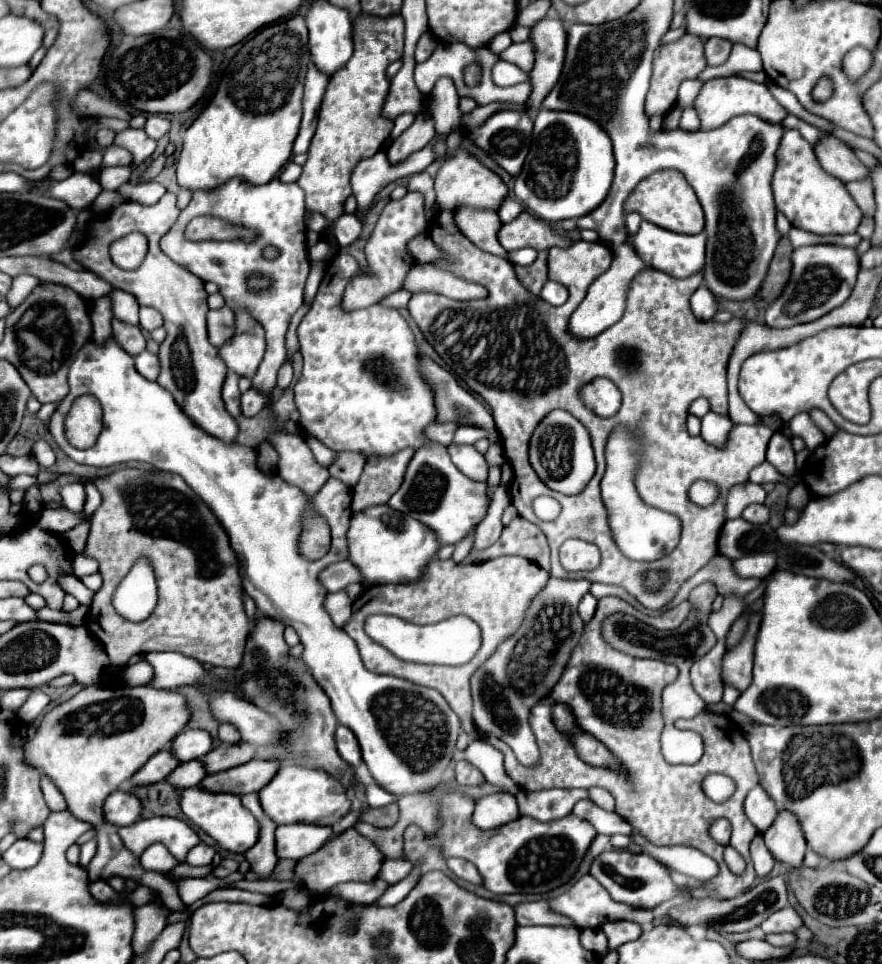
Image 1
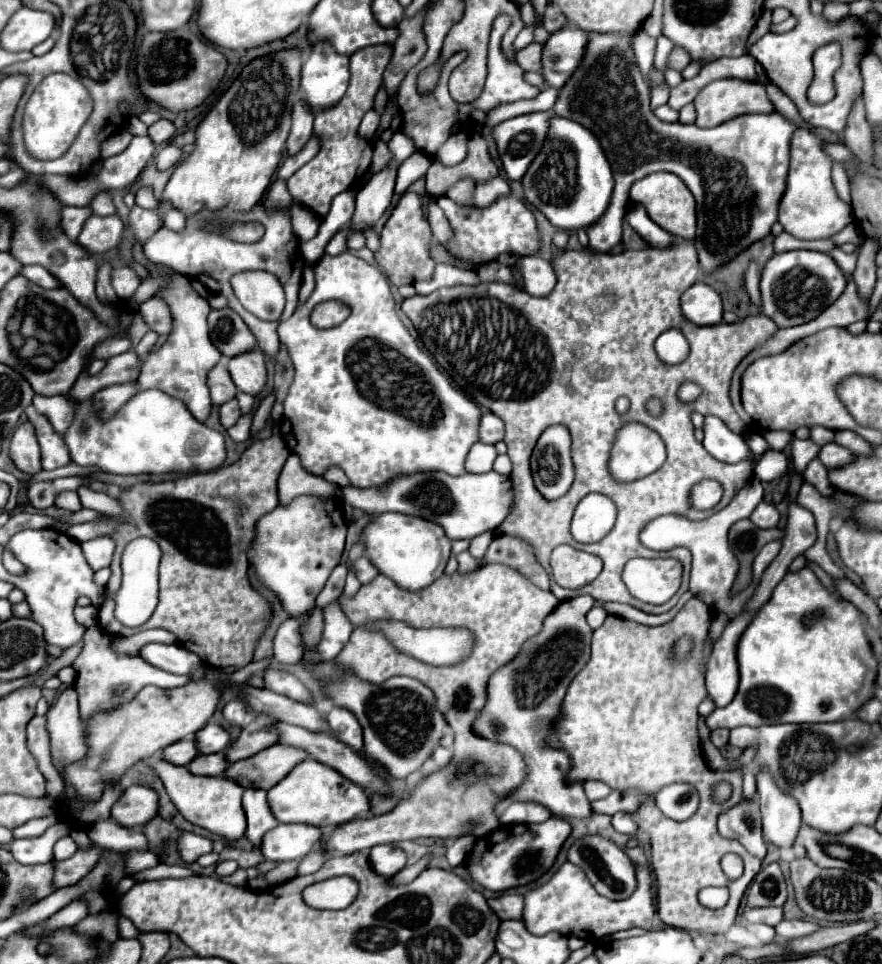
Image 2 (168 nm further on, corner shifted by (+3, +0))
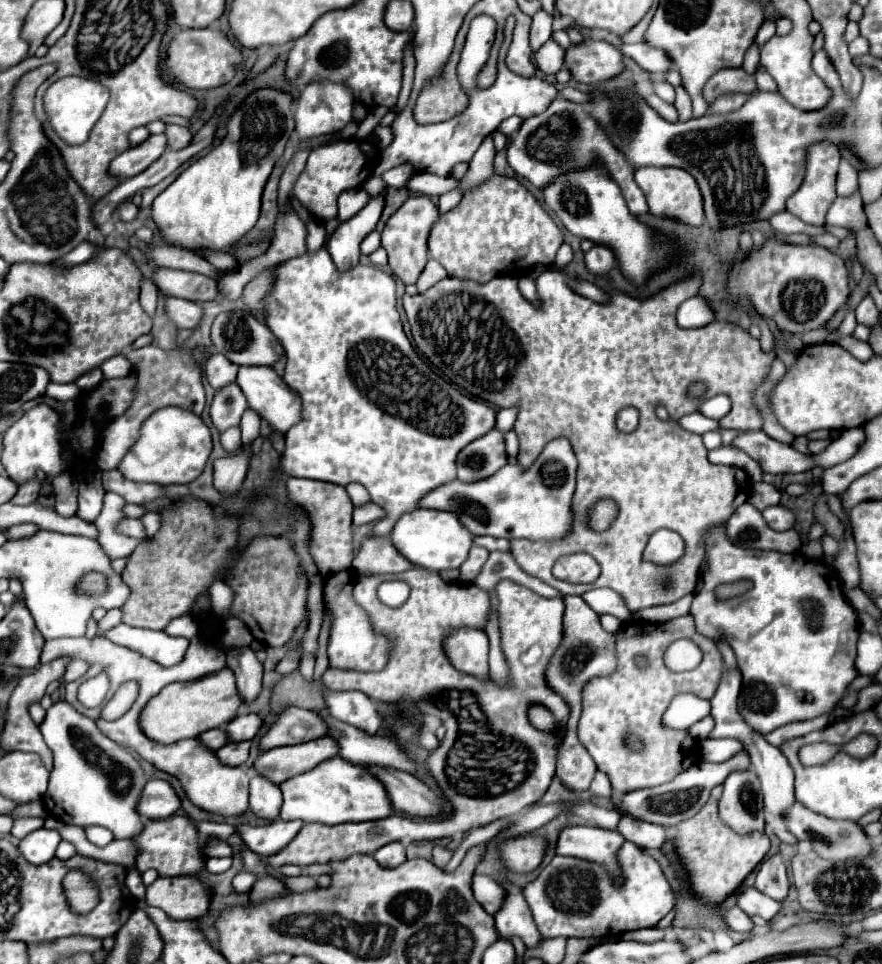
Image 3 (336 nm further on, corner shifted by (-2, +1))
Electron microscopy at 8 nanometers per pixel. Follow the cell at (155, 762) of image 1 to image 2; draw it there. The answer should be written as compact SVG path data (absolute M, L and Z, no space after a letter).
M178 741L162 751L162 759L172 765L186 765L198 755L194 741Z

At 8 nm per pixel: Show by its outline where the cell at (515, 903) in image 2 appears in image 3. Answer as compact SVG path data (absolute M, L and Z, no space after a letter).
M473 874L471 890L473 890L475 900L485 908L487 914L495 914L499 906L503 904L503 890L491 876Z

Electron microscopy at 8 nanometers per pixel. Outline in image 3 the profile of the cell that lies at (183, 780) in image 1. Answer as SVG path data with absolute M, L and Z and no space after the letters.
M229 742L217 750L217 758L221 758L221 762L227 766L241 766L249 758L249 748L251 742Z

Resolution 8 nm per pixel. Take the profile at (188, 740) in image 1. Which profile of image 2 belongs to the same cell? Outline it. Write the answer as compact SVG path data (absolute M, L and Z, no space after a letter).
M208 723L194 735L194 743L198 747L198 753L202 755L222 753L230 743L230 735L220 725Z

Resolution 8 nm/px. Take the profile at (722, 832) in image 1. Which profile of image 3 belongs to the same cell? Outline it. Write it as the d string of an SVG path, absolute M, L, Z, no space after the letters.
M753 770L731 772L727 776L723 782L719 814L723 816L723 822L739 834L763 830L763 794L759 778Z

